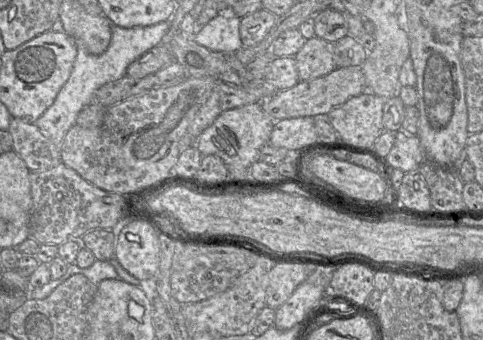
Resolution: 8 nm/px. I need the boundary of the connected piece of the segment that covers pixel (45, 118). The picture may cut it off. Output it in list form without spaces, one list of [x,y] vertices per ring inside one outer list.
[[[170,18],[155,25],[132,28],[112,24],[111,42],[101,55],[90,54],[83,43],[76,40],[77,57],[70,77],[53,104],[37,119],[35,125],[58,149],[61,149],[65,135],[76,124],[80,112],[92,102],[95,92],[103,85],[127,75],[127,68],[132,62],[153,47],[163,44],[163,38],[169,28]]]

